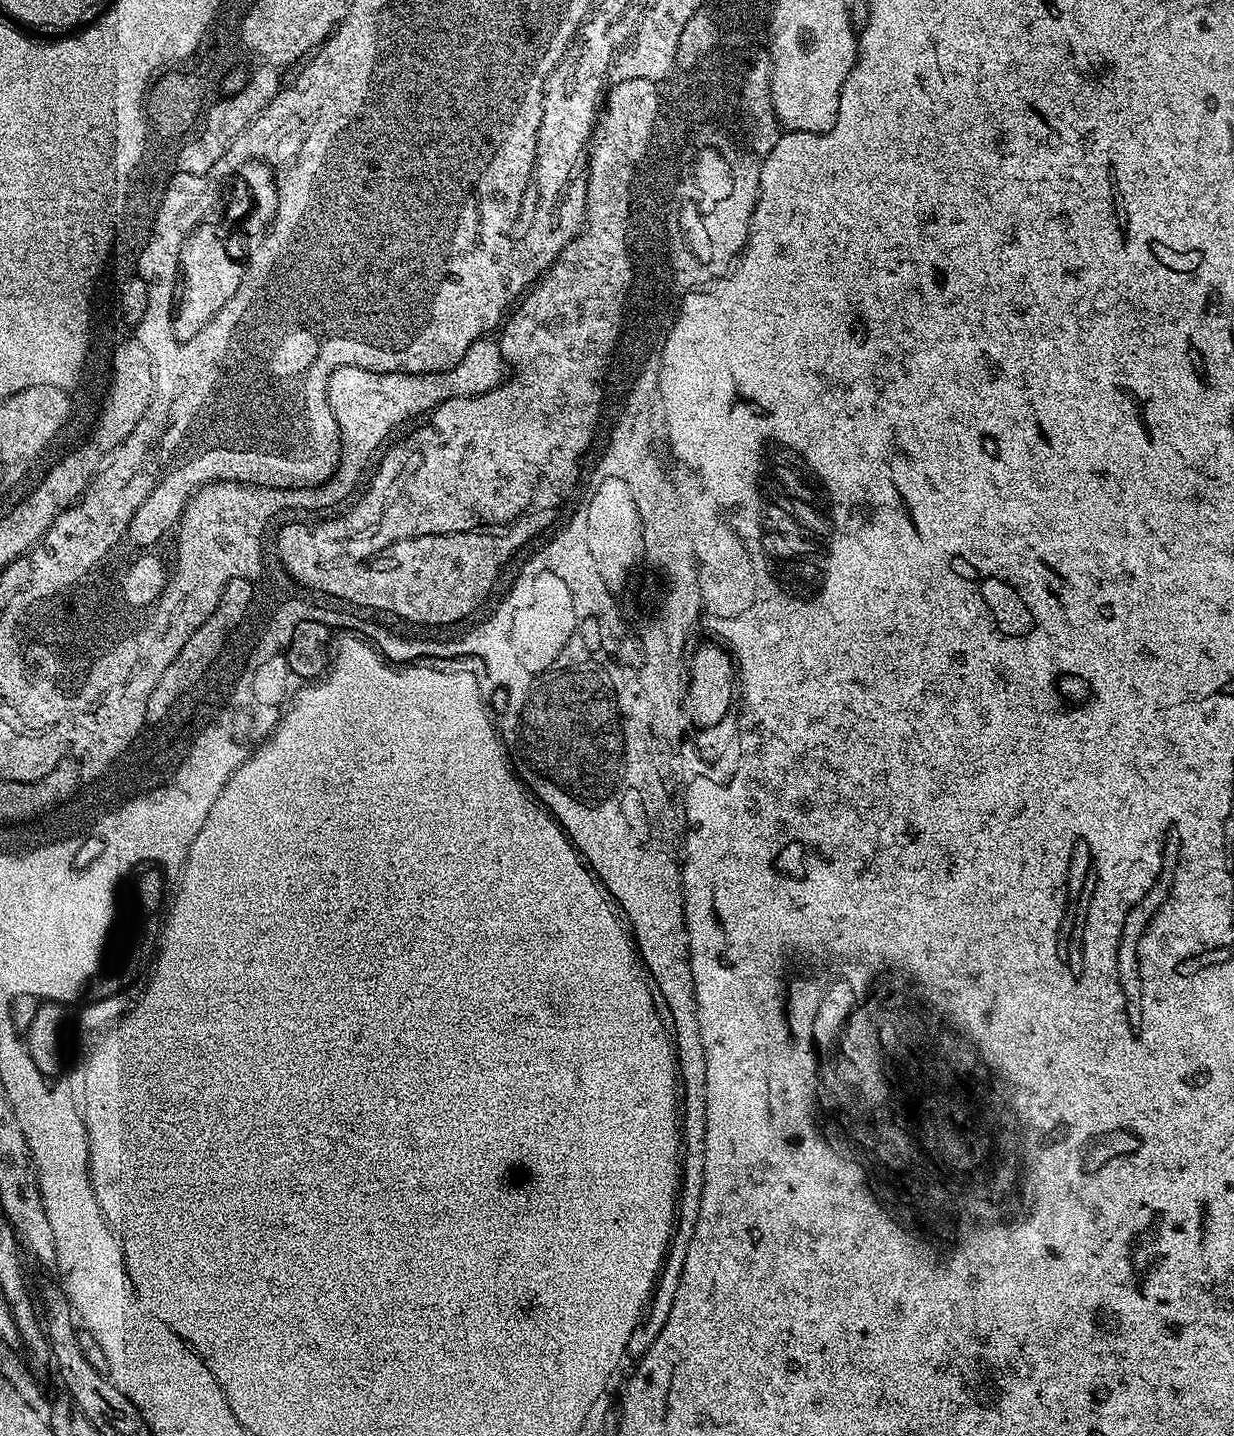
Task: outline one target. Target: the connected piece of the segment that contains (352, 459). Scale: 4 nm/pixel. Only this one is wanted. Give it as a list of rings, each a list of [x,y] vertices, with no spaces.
[[[357,369],[332,372],[332,383],[328,386],[328,398],[331,401],[336,427],[341,438],[343,455],[340,464],[333,472],[338,478],[340,472],[356,468],[372,448],[376,440],[388,432],[388,428],[424,428],[424,403],[418,402],[418,392],[404,392],[404,388],[418,388],[412,381],[412,374],[382,373],[369,374]]]

